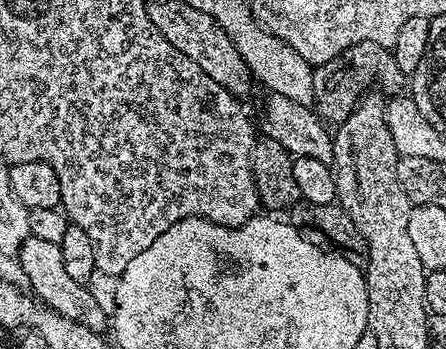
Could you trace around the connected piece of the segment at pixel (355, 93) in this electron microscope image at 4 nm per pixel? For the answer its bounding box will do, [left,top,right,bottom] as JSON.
[314,41,405,123]

